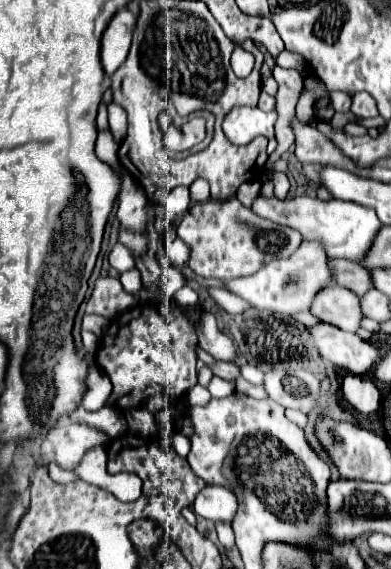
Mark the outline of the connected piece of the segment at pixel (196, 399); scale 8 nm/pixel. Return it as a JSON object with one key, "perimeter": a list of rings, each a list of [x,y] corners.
{"perimeter":[[[195,385],[189,393],[187,393],[187,399],[193,407],[205,407],[209,401],[211,401],[211,393],[207,391],[207,387],[201,387],[201,385]]]}

